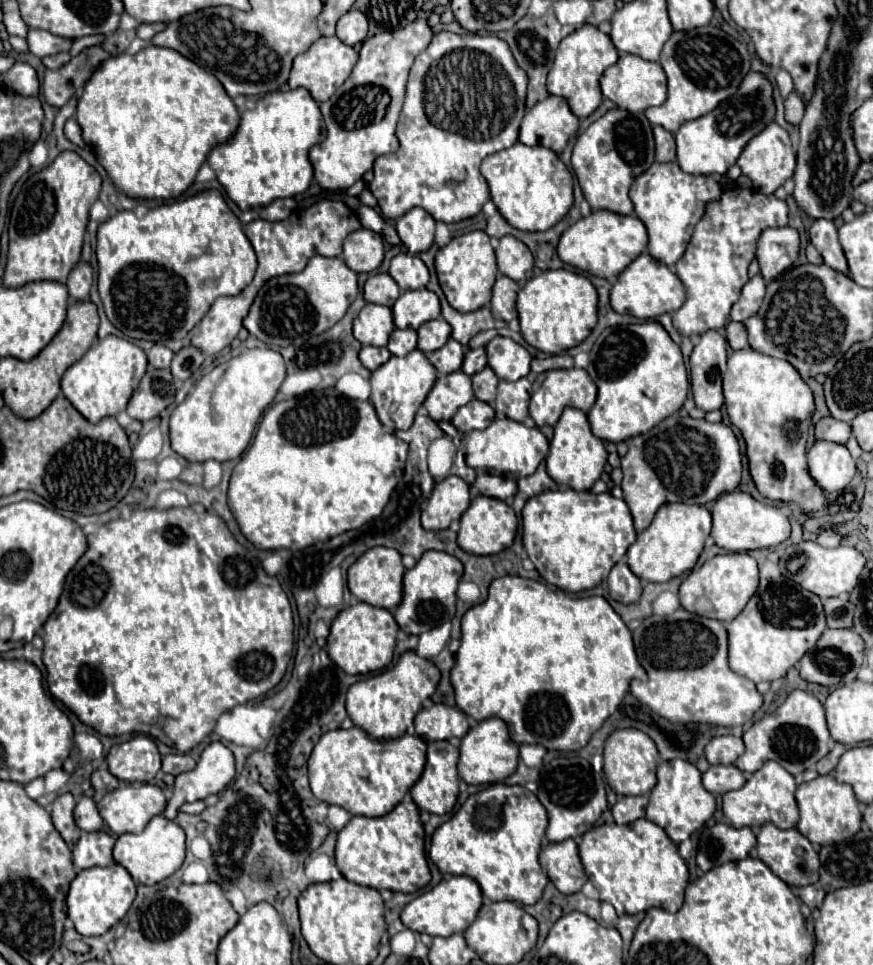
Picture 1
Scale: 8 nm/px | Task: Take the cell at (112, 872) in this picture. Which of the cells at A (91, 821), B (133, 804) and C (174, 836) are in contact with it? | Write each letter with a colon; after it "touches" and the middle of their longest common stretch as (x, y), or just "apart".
A: apart
B: apart
C: touches (127, 872)

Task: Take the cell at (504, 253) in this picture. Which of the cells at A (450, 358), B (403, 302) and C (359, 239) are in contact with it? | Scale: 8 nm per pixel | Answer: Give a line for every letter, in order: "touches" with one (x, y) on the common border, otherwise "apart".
A: apart
B: apart
C: apart

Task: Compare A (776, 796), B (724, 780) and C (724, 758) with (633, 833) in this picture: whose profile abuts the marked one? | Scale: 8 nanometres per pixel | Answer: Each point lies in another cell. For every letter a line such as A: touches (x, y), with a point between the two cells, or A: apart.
A: apart
B: apart
C: apart

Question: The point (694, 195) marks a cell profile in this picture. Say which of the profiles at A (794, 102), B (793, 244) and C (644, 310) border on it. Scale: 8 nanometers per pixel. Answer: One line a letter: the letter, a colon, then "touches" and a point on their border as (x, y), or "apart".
A: apart
B: apart
C: touches (658, 260)

